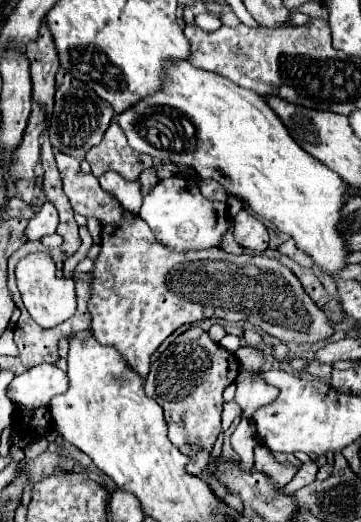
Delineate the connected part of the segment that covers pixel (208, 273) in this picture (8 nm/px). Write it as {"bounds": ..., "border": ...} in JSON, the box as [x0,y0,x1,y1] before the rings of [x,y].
{"bounds":[57,154,333,376],"border":[[[57,154],[57,166],[63,178],[63,192],[67,194],[73,210],[83,214],[85,218],[93,216],[101,222],[101,252],[95,258],[95,266],[91,270],[91,298],[89,312],[93,322],[93,336],[107,346],[115,346],[131,368],[139,376],[147,376],[151,356],[159,348],[159,344],[173,334],[183,324],[201,322],[205,318],[219,318],[227,322],[251,322],[273,338],[281,342],[307,340],[307,334],[333,334],[333,322],[329,316],[317,308],[317,304],[303,290],[297,276],[283,266],[279,260],[269,258],[265,254],[227,254],[221,248],[209,250],[193,250],[193,252],[171,252],[163,244],[159,244],[151,232],[151,228],[137,216],[121,208],[121,204],[111,198],[99,186],[99,180],[93,174],[83,174],[79,168],[79,160]]]}

